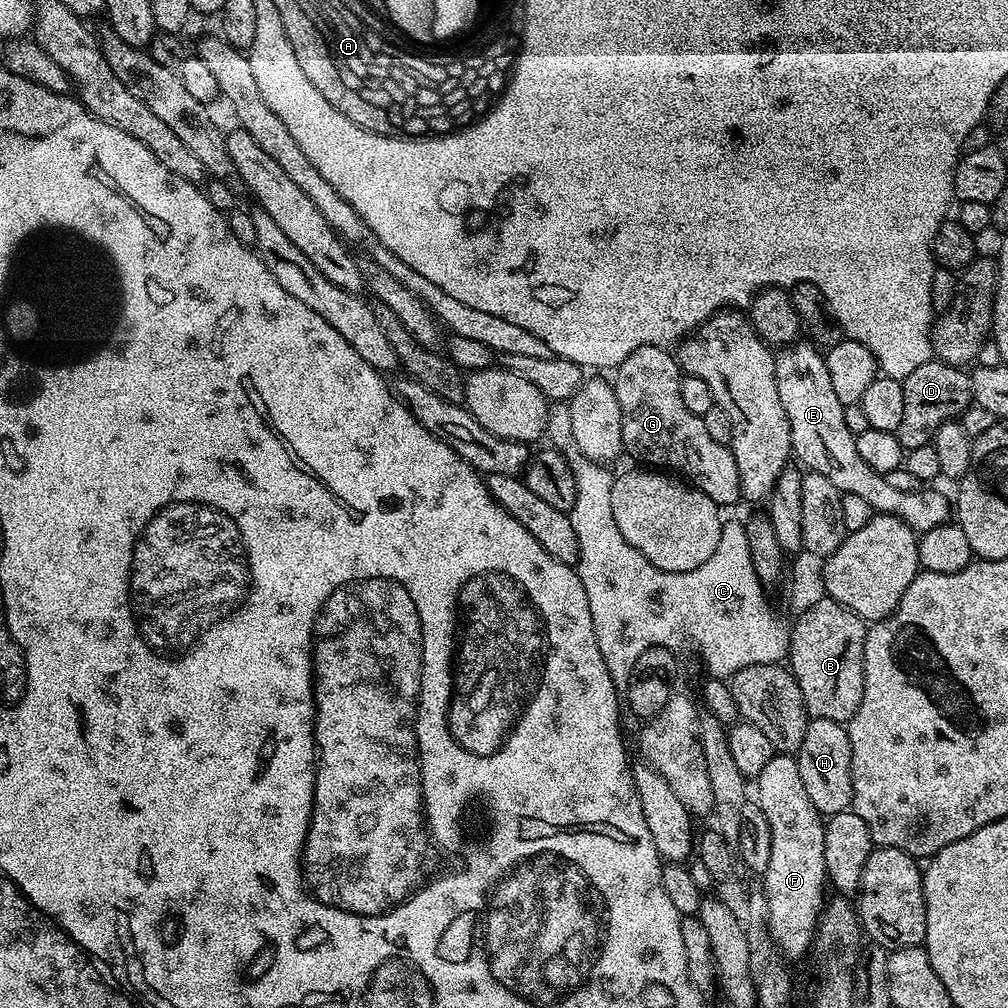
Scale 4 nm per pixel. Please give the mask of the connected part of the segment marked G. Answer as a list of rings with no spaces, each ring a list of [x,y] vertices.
[[[659,344],[642,346],[614,369],[627,455],[637,456],[644,463],[641,465],[679,474],[691,487],[706,493],[717,506],[741,503],[738,462],[732,449],[722,442],[714,442],[706,431],[704,417],[690,414],[690,410],[682,406],[682,397],[678,394],[682,369],[677,357],[668,352],[671,351]]]

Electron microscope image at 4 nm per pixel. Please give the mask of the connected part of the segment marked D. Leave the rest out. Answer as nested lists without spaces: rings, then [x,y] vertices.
[[[939,358],[918,366],[902,383],[902,426],[898,426],[896,437],[906,450],[932,443],[932,437],[944,423],[963,417],[973,403],[971,375],[963,367],[945,364]]]

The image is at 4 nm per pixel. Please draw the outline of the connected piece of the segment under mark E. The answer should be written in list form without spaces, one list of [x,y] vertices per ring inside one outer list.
[[[797,342],[781,347],[775,353],[774,361],[778,398],[782,398],[782,410],[786,410],[786,418],[790,422],[792,451],[807,471],[830,478],[842,494],[858,494],[858,498],[863,498],[873,513],[897,516],[917,534],[949,523],[954,512],[953,505],[949,497],[947,500],[938,489],[932,488],[936,486],[917,486],[909,492],[897,490],[886,482],[883,474],[870,470],[870,466],[862,462],[855,435],[850,426],[846,426],[846,405],[838,402],[838,394],[834,394],[830,370],[821,349],[811,342]]]

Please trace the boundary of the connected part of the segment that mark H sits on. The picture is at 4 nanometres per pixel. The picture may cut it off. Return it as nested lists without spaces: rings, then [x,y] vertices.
[[[809,719],[806,726],[805,737],[802,739],[798,753],[800,761],[800,773],[802,774],[802,786],[806,786],[806,794],[810,802],[814,802],[816,809],[825,817],[833,816],[839,812],[846,812],[852,806],[852,751],[850,750],[850,738],[847,727],[833,720]]]

